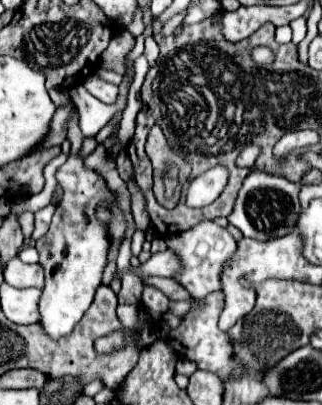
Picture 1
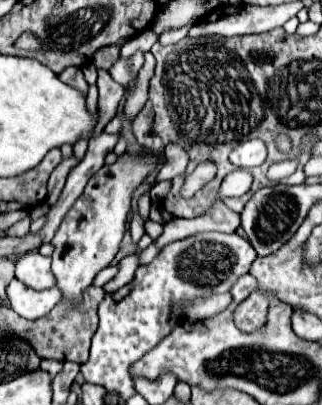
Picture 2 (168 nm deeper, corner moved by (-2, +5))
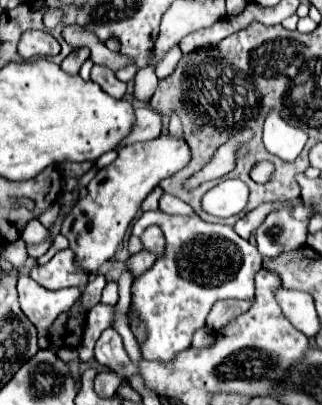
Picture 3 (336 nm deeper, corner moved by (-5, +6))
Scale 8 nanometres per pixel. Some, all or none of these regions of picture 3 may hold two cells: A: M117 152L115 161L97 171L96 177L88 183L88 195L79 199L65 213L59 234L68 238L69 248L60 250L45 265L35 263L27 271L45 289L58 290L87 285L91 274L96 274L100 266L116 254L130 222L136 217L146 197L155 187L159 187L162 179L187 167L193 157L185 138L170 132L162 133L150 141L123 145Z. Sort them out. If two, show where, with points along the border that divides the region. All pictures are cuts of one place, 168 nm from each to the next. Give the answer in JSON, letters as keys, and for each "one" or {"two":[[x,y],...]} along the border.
{"A":{"two":[[69,247],[75,255],[75,262],[90,274]]}}

